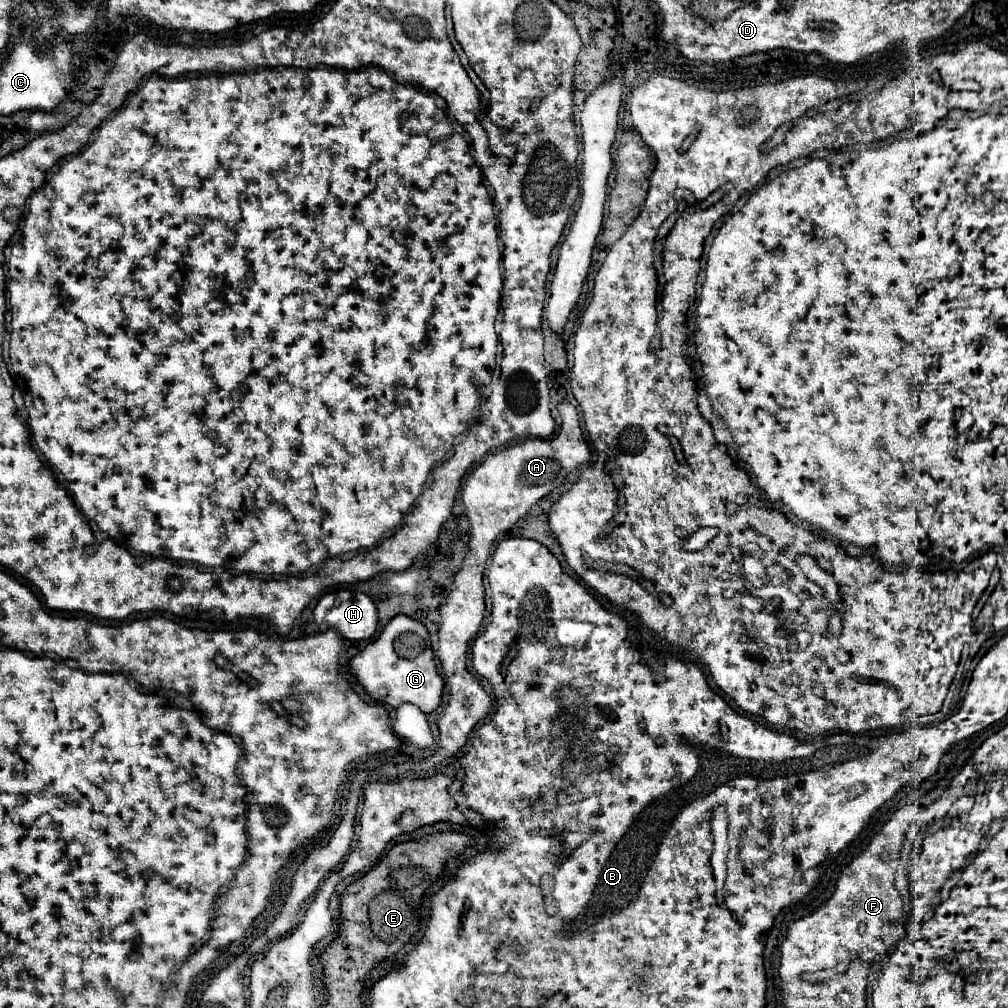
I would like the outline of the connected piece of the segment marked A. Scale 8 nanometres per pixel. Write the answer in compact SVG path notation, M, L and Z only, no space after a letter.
M562 402L558 406L560 416L562 416L562 426L556 438L552 440L538 440L538 438L530 438L524 442L518 442L510 448L504 448L500 452L490 454L484 464L480 464L462 484L462 502L466 508L466 518L470 522L470 544L468 544L468 554L462 562L462 568L454 574L454 586L446 598L446 602L440 606L440 630L438 630L438 658L442 664L442 674L448 682L450 688L450 700L448 706L444 708L444 714L438 720L438 754L442 758L448 758L452 754L456 754L468 740L468 734L474 730L474 726L486 718L488 708L490 708L490 696L484 692L484 688L480 686L480 682L466 670L466 650L468 650L468 642L478 634L486 606L484 606L484 564L490 556L490 546L492 542L502 534L508 532L522 516L528 514L528 510L546 494L550 494L552 490L556 490L558 486L562 486L566 482L566 478L570 476L572 470L576 470L580 464L586 464L590 460L590 450L588 444L584 442L582 430L580 430L580 416L576 412L576 408L570 402Z

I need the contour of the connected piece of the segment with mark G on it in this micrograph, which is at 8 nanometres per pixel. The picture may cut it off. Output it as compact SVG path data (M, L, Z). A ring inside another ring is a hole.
M394 616L384 626L380 636L350 660L350 674L368 692L368 696L372 696L372 700L392 708L410 702L416 704L424 714L430 714L438 708L442 698L444 680L436 672L430 634L410 616Z

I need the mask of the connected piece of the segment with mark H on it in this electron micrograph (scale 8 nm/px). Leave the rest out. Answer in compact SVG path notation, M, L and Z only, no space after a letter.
M336 590L324 594L314 608L318 628L336 630L346 640L368 640L376 632L378 616L374 602L354 590Z

